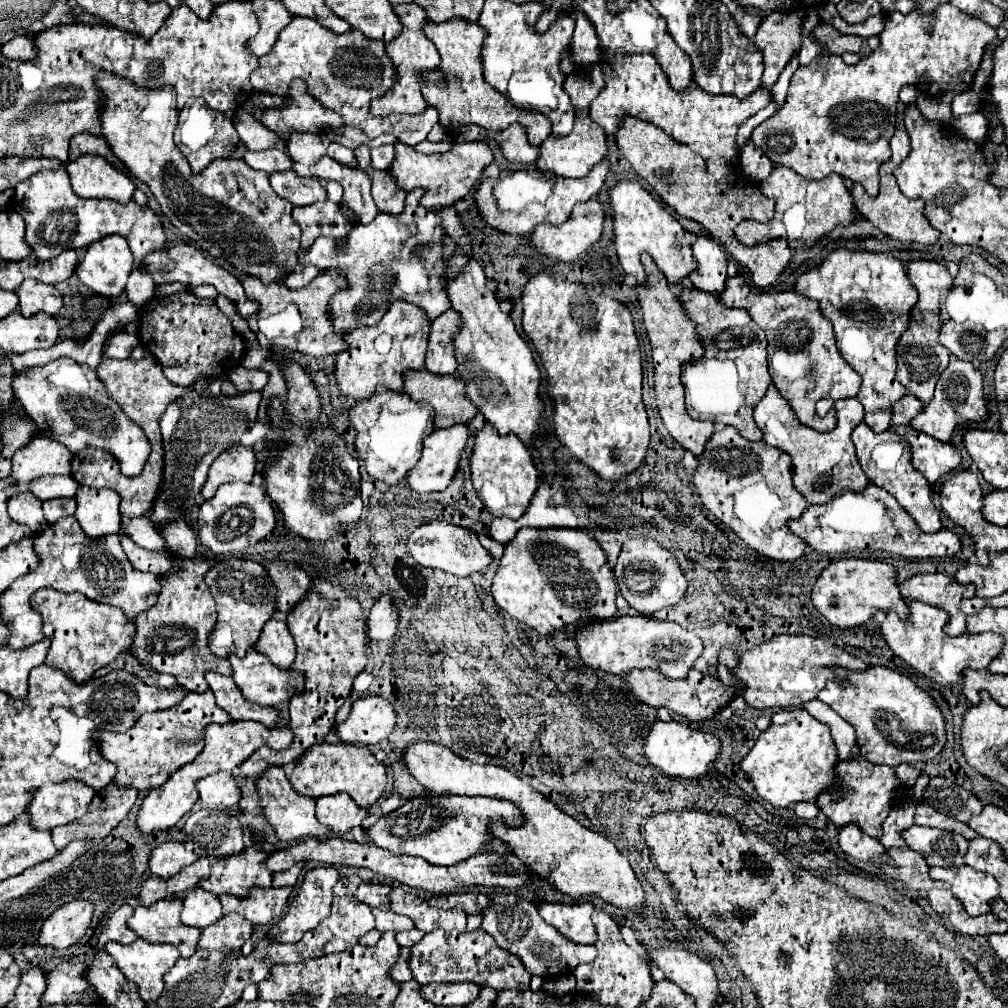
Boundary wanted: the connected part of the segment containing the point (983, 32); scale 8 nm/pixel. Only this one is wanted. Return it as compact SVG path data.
M949 3L939 5L937 11L931 13L891 13L887 15L885 29L879 35L881 45L865 61L845 65L839 55L825 51L817 61L799 67L791 77L785 103L773 117L753 129L751 139L775 165L787 165L805 179L823 179L829 173L839 173L861 183L873 197L879 191L877 169L883 161L887 161L887 157L891 157L889 139L895 131L895 105L899 89L905 83L923 93L967 89L973 83L973 75L979 69L987 43L995 41L995 37L997 33L993 27L983 25L975 17L967 17L967 13L961 13Z

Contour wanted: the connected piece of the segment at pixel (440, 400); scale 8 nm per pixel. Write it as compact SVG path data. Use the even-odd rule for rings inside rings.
M427 369L421 371L405 371L405 393L413 401L427 401L435 409L435 427L451 427L457 423L469 423L477 407L465 397L465 389L455 381L455 375L433 375Z

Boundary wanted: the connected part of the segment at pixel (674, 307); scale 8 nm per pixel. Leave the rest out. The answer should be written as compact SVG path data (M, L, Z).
M651 257L643 259L643 267L645 267L647 279L645 279L643 285L635 287L635 295L637 295L637 301L643 309L643 323L645 323L647 335L651 339L651 349L653 349L657 407L659 407L661 419L663 419L667 431L671 433L671 437L677 443L681 443L687 451L691 451L693 455L701 455L707 437L711 437L711 433L713 433L713 421L695 421L687 415L685 401L683 401L683 385L679 381L679 373L681 373L683 363L693 361L693 359L701 359L705 349L703 349L701 341L697 339L695 327L685 317L685 313L679 305L679 299L675 297L673 287L669 287L667 279L663 277L663 273L659 273L659 269L651 261Z

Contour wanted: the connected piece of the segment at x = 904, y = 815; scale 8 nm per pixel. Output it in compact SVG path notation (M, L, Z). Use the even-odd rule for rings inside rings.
M899 805L893 807L889 817L883 823L883 835L879 837L879 843L883 847L903 847L903 839L901 839L901 831L913 825L913 813L915 813L915 805Z

